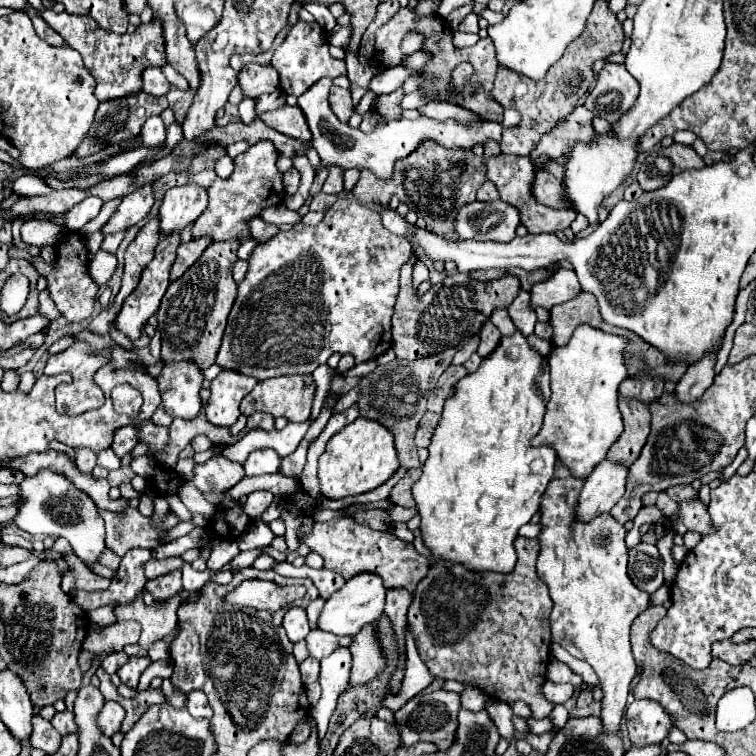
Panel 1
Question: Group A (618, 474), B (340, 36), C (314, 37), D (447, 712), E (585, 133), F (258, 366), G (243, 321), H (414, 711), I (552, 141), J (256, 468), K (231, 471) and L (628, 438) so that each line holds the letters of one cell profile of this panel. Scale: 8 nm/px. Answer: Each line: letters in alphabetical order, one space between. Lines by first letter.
A
B
C
D H
E I
F G
J
K
L

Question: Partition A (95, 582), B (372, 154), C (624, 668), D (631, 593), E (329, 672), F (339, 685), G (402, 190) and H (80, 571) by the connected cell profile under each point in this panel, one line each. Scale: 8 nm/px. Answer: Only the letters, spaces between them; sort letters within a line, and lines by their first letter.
A H
B
C D
E F
G

